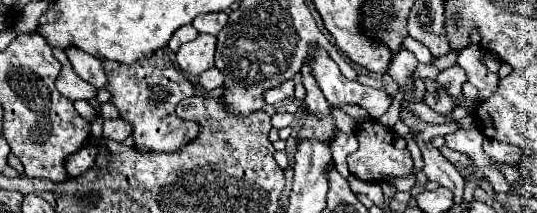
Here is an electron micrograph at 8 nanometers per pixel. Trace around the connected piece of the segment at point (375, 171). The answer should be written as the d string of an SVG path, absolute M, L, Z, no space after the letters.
M367 118L363 122L357 122L355 136L359 140L357 152L347 156L349 162L349 172L355 174L361 180L379 180L383 176L406 177L413 173L413 161L407 149L398 149L393 146L393 130L383 126L375 118Z

